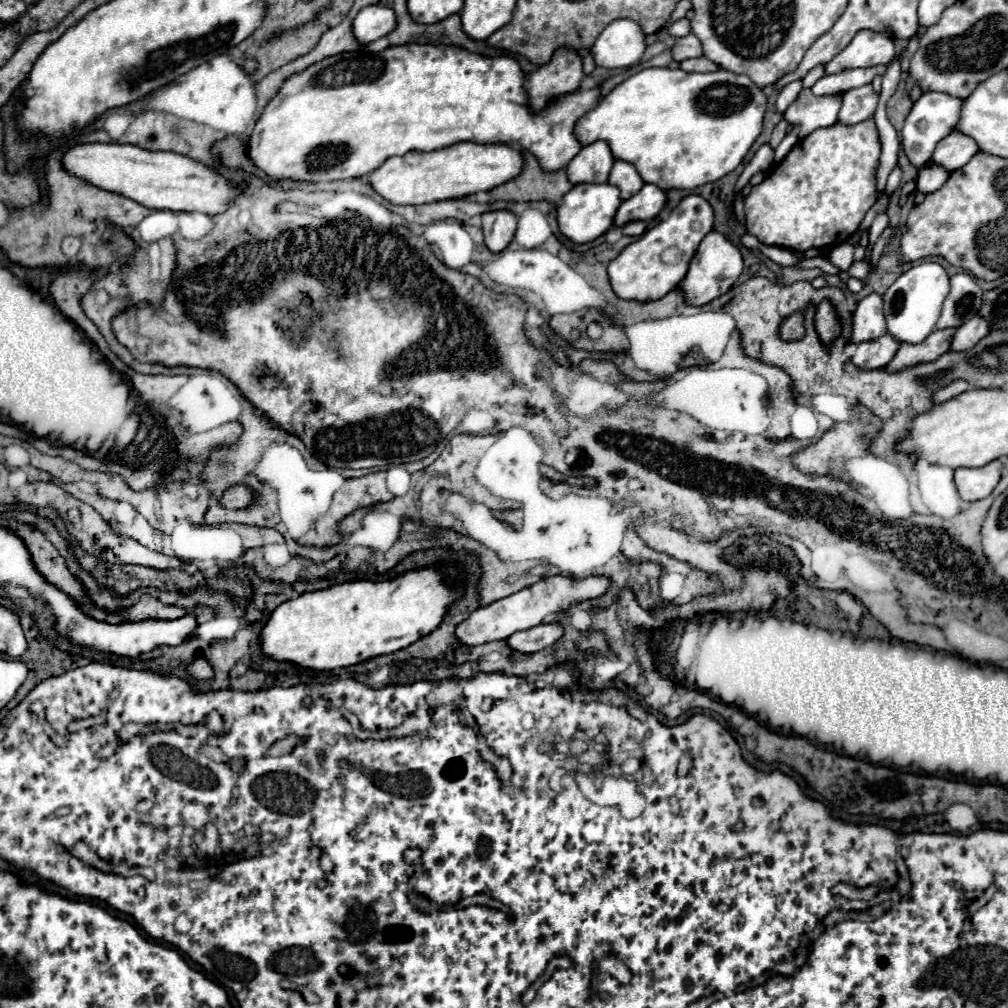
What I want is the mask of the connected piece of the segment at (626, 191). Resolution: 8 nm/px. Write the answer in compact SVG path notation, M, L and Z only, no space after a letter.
M614 161L614 167L610 171L610 179L608 179L610 185L616 185L620 189L620 197L622 201L626 201L628 197L636 195L642 187L644 187L644 181L642 177L636 173L636 169L632 165L628 165L626 161Z

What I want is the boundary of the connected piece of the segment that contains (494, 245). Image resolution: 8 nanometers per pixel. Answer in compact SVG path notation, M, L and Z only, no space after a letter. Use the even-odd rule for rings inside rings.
M490 211L482 215L484 243L492 253L504 251L516 233L516 217L510 211Z

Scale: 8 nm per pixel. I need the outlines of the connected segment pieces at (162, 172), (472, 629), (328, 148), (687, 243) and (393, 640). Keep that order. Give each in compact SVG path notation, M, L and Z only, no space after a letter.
M84 143L70 149L64 159L68 173L112 193L120 193L138 201L150 209L170 209L170 211L204 211L218 215L228 209L230 201L238 193L238 187L228 187L228 183L210 167L178 155L164 151L146 151L136 145L120 143Z
M556 575L556 577L548 577L528 589L522 589L510 597L504 597L500 601L494 601L488 607L478 607L466 621L456 625L456 639L462 645L482 645L488 641L506 641L512 633L516 631L524 631L530 627L540 625L548 615L566 609L568 605L582 601L582 599L590 599L590 597L600 597L604 591L608 589L608 579L606 577L586 577L584 581L576 581L572 577L564 577L564 575Z
M394 45L388 47L380 53L362 53L362 51L352 51L352 53L342 53L342 55L334 55L334 57L326 57L310 67L306 67L304 71L298 71L294 75L290 75L280 91L276 93L276 97L270 99L270 103L266 105L264 113L260 115L260 119L256 121L256 127L246 143L248 147L248 157L252 159L252 163L264 171L270 177L270 183L276 181L296 181L296 183L318 183L318 181L338 181L338 179L352 179L352 177L362 177L368 175L370 171L374 171L376 167L380 167L388 157L394 155L404 155L408 151L436 151L448 145L454 145L458 141L476 141L476 143L512 143L512 141L520 141L522 149L530 151L540 165L544 165L544 169L564 169L574 155L578 155L578 151L582 149L582 145L576 141L574 137L574 123L576 119L580 119L586 111L590 111L598 99L600 99L600 89L590 89L590 91L576 91L572 95L562 95L558 97L546 111L532 115L526 107L526 95L522 95L522 85L524 85L524 73L520 71L520 65L516 59L512 57L480 57L476 53L470 53L466 49L460 47L444 47L444 45Z
M700 195L684 197L672 209L666 221L660 221L656 227L646 231L640 239L624 247L614 261L610 261L608 277L612 291L620 299L628 301L658 301L660 297L674 291L684 279L688 263L694 257L700 241L712 231L712 223L714 211L704 197Z
M422 569L392 581L360 579L302 593L272 611L258 635L262 653L274 661L332 671L404 649L432 633L440 625L446 607L460 595L442 577L442 571Z

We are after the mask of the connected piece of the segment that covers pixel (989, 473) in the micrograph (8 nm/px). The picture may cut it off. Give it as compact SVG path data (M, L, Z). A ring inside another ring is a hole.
M990 461L988 465L978 469L966 469L966 467L956 469L954 481L960 497L964 501L978 501L988 497L1000 481L1000 469L1002 469L1000 461Z

